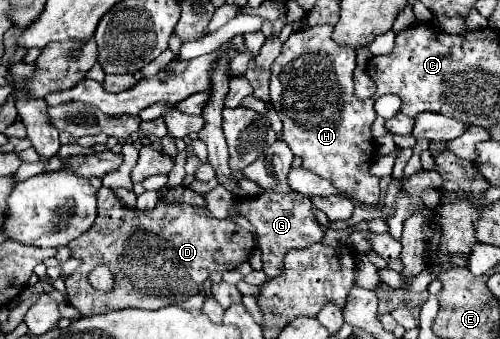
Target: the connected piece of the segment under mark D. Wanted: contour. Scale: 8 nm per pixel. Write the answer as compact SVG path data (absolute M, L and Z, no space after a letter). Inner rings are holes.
M99 188L97 220L69 248L75 258L83 260L65 280L67 304L77 308L81 316L121 308L159 310L165 306L179 306L197 316L205 302L203 282L211 272L235 270L241 262L249 260L255 244L251 232L237 224L223 224L203 206L167 204L159 200L151 212L141 212L137 208L123 208L109 188ZM101 264L109 266L115 274L115 288L111 292L95 290L87 282L89 270Z

